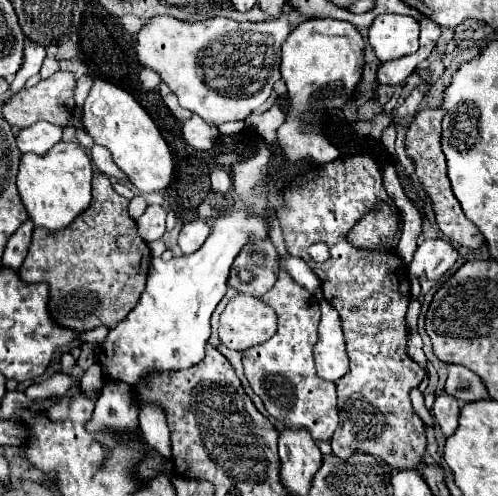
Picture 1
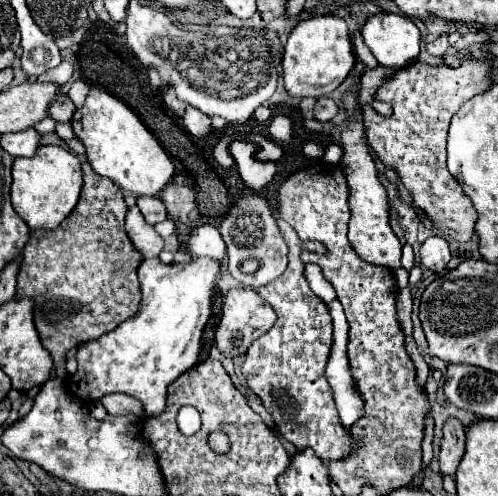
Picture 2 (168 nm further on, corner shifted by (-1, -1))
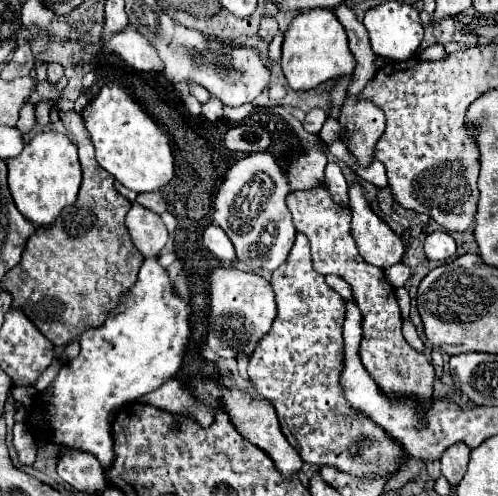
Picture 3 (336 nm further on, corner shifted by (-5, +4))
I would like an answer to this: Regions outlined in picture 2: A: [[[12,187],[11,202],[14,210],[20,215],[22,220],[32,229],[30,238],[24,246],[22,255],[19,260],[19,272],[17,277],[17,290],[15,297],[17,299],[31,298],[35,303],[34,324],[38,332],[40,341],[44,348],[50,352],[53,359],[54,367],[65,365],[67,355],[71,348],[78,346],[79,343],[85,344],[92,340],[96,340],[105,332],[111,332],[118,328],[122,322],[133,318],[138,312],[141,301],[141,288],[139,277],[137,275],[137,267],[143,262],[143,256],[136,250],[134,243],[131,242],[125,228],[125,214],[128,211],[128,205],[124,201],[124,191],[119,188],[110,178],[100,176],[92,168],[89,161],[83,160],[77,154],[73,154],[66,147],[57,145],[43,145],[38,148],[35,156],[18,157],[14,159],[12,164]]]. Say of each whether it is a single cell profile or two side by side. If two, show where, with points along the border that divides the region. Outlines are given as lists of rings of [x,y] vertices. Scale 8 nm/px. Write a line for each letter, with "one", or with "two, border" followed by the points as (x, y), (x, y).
A: two, border (82, 159), (80, 167), (83, 183), (71, 212), (53, 229), (32, 230)

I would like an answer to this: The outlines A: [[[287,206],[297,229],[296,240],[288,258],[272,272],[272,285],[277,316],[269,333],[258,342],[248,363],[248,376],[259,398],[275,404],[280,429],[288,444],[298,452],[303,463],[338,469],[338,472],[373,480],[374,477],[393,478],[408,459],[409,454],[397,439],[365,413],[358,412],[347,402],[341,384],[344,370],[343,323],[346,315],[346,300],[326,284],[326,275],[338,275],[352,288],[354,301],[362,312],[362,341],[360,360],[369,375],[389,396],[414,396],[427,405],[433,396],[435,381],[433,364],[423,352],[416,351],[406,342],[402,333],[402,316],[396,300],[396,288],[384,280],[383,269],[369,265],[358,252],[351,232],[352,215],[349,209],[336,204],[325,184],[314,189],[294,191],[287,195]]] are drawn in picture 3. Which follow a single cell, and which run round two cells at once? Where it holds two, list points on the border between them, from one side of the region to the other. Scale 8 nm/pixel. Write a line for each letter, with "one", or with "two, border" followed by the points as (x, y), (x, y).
A: two, border (297, 232), (301, 232), (309, 243), (311, 267), (324, 276)

